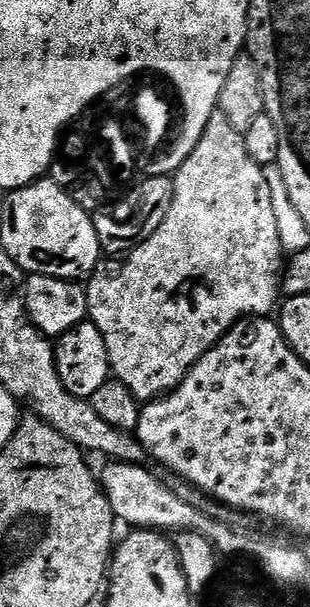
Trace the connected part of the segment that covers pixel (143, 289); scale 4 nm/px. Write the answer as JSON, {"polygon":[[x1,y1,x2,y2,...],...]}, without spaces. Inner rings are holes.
{"polygon":[[216,111,209,118,201,140,193,150,193,154,183,156,183,165,173,174,175,189,173,190,173,206,169,206,169,214,165,214,165,222,145,238,131,252,122,258,103,258,86,281,87,314,90,323,101,330,101,338,105,338,105,350,109,354,109,362,114,379,120,380,140,402,150,402,175,391,180,382,187,376,189,369,202,358,210,348,226,332,244,318,263,318,276,311,281,300,281,269,285,264,285,253,281,246,281,238,277,234,277,218,273,214,273,198,269,195,269,182,265,182,264,165,253,162,249,158,249,150,243,141,244,133,233,130,222,112]]}

